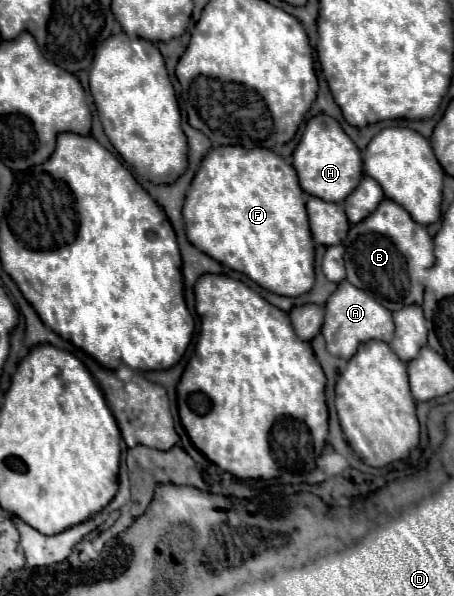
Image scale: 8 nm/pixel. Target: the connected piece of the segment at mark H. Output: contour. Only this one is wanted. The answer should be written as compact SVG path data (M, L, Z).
M318 114L306 122L306 130L302 134L302 140L298 142L292 164L298 172L300 186L306 194L312 194L316 198L328 200L328 202L342 202L354 186L358 186L362 178L362 158L358 146L346 136L342 126L336 118L328 114Z

